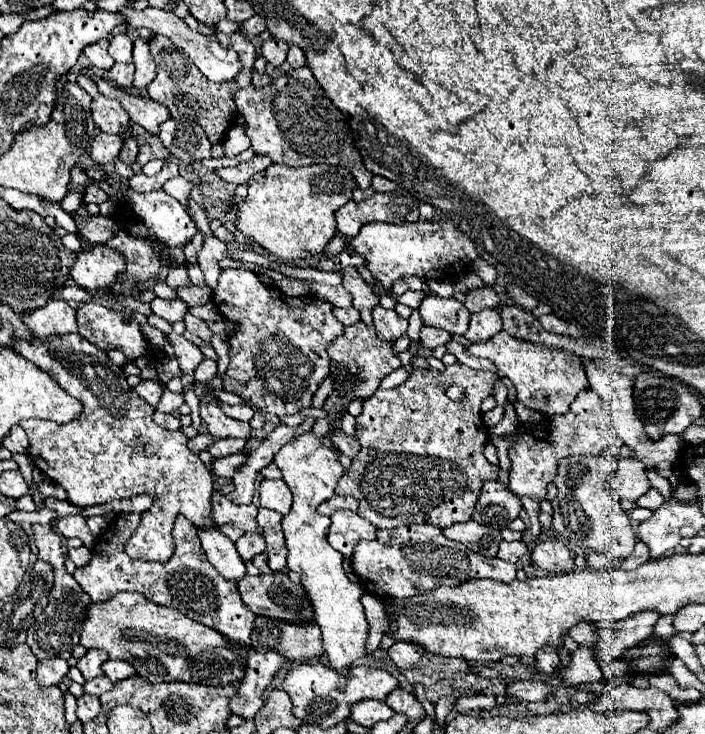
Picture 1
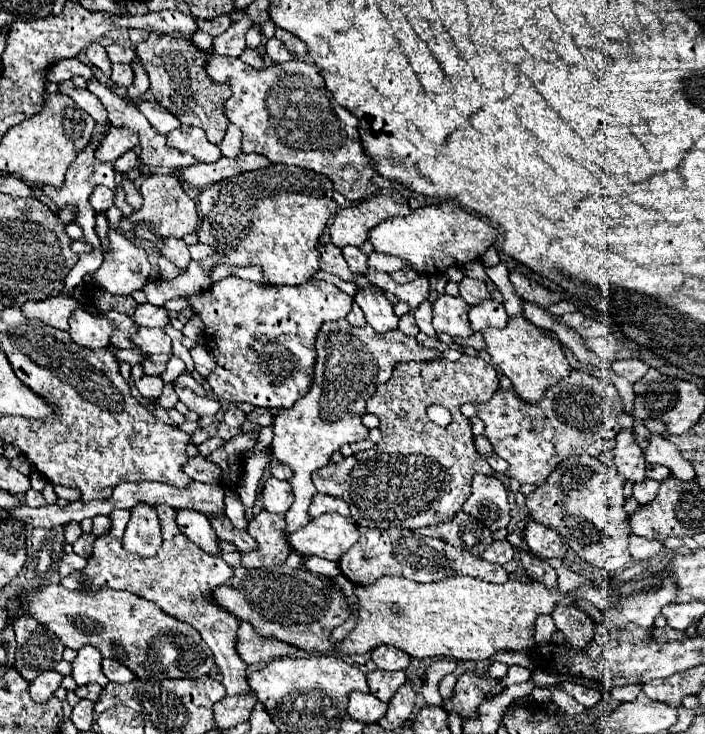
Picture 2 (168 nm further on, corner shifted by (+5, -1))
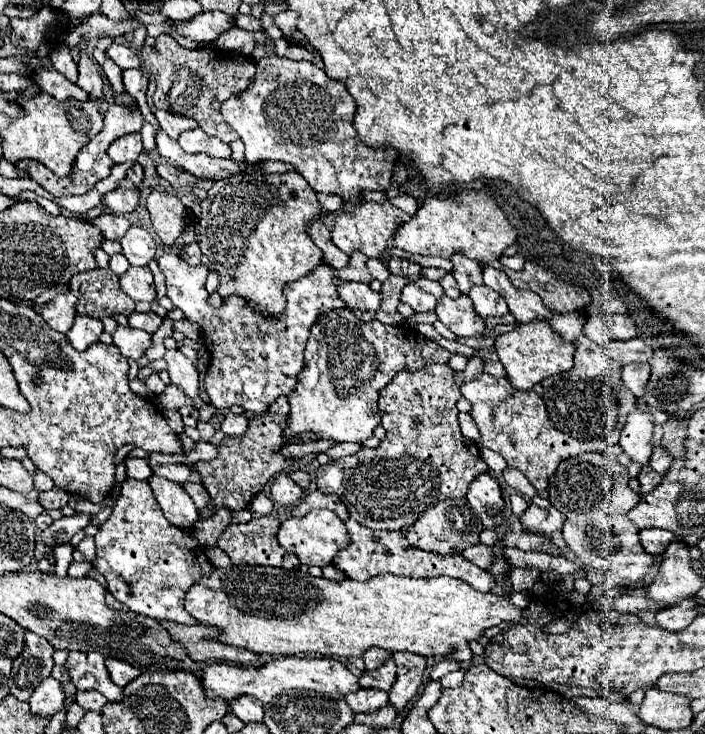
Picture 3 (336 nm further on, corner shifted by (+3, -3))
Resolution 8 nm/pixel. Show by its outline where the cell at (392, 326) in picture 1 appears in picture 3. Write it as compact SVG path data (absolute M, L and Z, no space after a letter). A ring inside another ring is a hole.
M337 278L337 292L339 298L347 304L347 308L353 310L361 310L361 312L377 312L379 310L379 302L381 302L381 294L371 290L367 284L357 284L357 282L345 282L341 278Z

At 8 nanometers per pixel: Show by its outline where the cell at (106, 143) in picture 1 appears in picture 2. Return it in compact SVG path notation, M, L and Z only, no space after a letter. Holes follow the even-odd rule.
M111 126L109 132L105 134L105 138L101 140L95 158L99 162L115 162L121 154L125 154L127 150L137 146L137 134L133 134L131 130L125 128L115 128Z

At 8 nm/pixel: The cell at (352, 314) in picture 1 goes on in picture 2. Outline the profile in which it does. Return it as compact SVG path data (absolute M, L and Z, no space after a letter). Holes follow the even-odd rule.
M353 302L351 311L346 317L347 321L355 327L363 327L367 324L365 316L359 306Z

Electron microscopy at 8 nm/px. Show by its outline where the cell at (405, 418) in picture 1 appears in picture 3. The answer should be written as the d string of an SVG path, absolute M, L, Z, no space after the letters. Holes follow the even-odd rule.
M477 356L469 358L467 368L465 368L463 372L459 372L459 374L455 374L447 364L427 364L427 366L423 366L421 370L415 370L415 372L411 372L411 370L401 370L401 372L379 392L379 416L381 416L381 426L383 426L385 432L387 432L385 438L381 440L381 444L379 444L377 448L361 448L357 454L351 454L351 456L333 460L333 462L329 462L327 466L319 466L317 472L315 472L315 484L317 484L317 488L319 488L321 492L325 492L325 494L337 494L337 496L343 500L343 504L347 506L349 514L351 514L355 520L359 520L359 524L363 524L363 526L367 526L367 528L371 528L371 530L399 530L399 528L407 528L407 524L411 524L411 520L415 520L415 516L419 516L419 512L425 512L427 508L431 508L431 504L435 504L435 502L439 502L439 500L447 500L447 498L463 498L463 496L467 494L467 488L469 488L469 484L473 482L473 478L489 470L487 464L483 462L481 454L479 454L479 446L477 446L475 442L467 440L467 438L461 434L459 422L457 422L459 410L457 410L457 406L455 406L457 400L461 398L459 388L461 388L461 384L463 384L463 380L471 380L471 378L479 376L481 372L483 372L483 360L477 358Z

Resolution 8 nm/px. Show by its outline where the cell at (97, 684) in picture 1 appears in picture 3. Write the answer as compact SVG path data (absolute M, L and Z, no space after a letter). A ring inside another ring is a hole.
M77 692L77 700L75 700L83 710L93 710L93 712L101 712L103 706L107 704L107 698L99 692Z

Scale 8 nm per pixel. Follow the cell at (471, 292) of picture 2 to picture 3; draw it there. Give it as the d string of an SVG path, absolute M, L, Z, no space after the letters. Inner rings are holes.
M455 253L451 256L451 262L453 264L452 274L457 280L459 290L463 294L467 294L473 284L483 284L480 264L470 260L461 253Z

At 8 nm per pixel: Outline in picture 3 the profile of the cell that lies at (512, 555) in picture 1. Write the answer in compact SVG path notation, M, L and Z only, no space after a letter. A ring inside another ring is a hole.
M475 544L475 546L469 546L467 550L461 550L459 552L463 558L467 558L469 562L473 562L475 566L487 570L493 562L493 554L491 554L491 548L489 546L483 546L483 544Z

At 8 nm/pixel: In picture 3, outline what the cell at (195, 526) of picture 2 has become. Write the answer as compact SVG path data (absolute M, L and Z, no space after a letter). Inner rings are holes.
M155 474L147 482L149 482L165 518L171 524L175 524L179 528L189 528L197 522L197 508L195 508L191 496L179 484L169 482Z

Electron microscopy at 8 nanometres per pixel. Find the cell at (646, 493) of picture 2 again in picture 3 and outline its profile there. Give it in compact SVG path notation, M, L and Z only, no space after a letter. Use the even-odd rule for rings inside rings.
M645 466L645 468L639 472L639 476L637 476L637 480L639 480L639 484L641 484L641 494L647 494L647 492L655 490L655 486L659 486L661 478L663 478L663 476L661 476L659 472L655 472L651 466Z

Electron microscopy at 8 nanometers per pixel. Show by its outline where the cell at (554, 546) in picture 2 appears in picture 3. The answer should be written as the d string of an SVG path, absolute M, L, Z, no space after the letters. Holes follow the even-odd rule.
M529 504L529 508L521 514L521 524L529 530L529 532L535 532L535 534L543 534L543 536L549 536L551 532L557 532L561 530L565 518L559 510L555 508L539 508L535 504Z

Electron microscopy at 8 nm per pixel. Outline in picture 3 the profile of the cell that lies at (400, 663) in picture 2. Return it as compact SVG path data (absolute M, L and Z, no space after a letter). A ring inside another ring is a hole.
M367 648L367 652L363 654L365 666L367 666L369 670L379 668L379 666L383 664L383 660L387 660L387 658L391 658L391 654L389 654L389 652L385 652L383 648Z

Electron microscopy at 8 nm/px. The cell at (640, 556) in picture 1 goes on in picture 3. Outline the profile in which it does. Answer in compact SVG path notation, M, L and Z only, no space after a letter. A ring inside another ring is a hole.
M645 528L639 532L639 536L643 548L653 556L661 556L667 550L667 544L673 540L671 532L663 532L661 528Z

